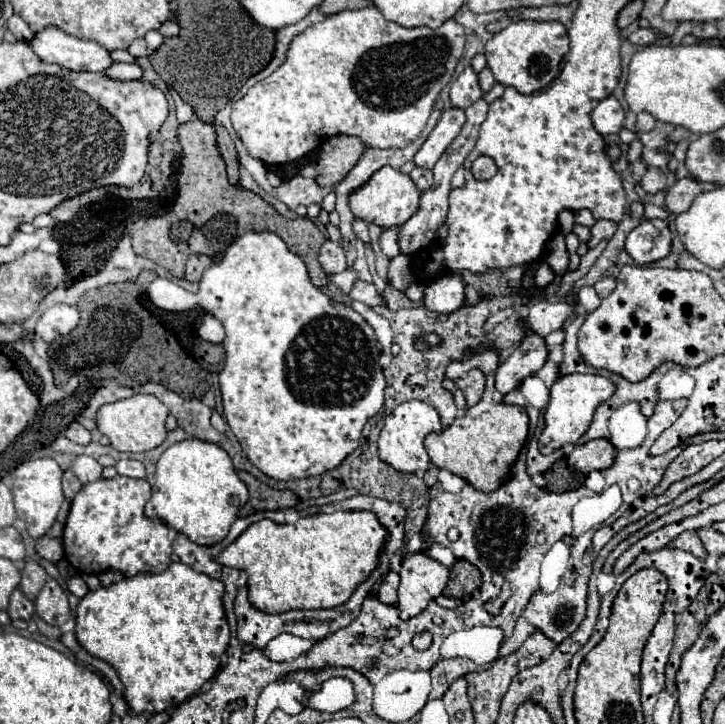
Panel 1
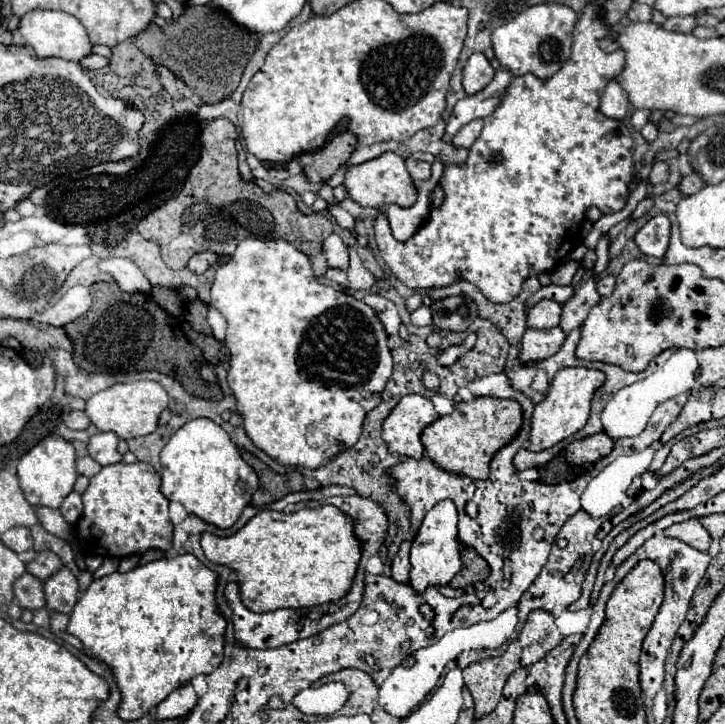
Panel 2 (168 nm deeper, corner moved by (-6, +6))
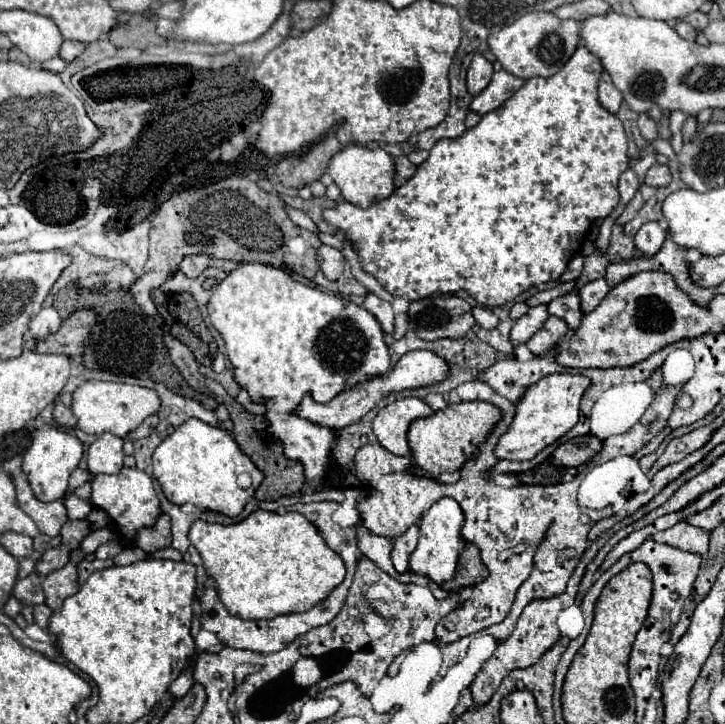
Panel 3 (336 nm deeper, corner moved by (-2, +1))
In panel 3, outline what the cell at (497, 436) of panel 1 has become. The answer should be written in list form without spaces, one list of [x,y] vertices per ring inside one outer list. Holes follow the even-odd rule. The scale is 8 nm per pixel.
[[[486,401],[450,403],[446,409],[436,411],[430,417],[416,419],[408,429],[408,445],[412,449],[414,463],[432,477],[442,473],[454,473],[464,467],[466,461],[474,459],[478,447],[492,433],[494,425],[502,419],[502,411]]]

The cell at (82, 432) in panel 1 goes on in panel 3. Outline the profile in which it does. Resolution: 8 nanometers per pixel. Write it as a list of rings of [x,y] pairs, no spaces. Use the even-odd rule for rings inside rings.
[[[56,401],[54,419],[56,419],[56,423],[60,423],[60,425],[64,425],[64,427],[76,427],[76,417],[74,417],[74,413],[72,413],[68,407],[64,407],[60,401]]]

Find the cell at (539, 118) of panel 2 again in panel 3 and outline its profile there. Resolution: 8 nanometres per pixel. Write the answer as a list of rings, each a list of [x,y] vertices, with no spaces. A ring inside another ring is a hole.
[[[580,45],[568,63],[552,77],[532,77],[528,79],[508,101],[506,105],[500,105],[496,111],[486,113],[480,123],[474,129],[464,131],[460,139],[440,139],[432,149],[428,161],[418,165],[418,171],[412,179],[406,181],[406,185],[398,187],[388,199],[376,201],[368,209],[354,207],[346,201],[338,201],[336,207],[324,209],[324,219],[344,231],[352,243],[356,245],[356,253],[360,257],[362,269],[370,275],[374,275],[382,287],[392,293],[394,297],[404,297],[408,301],[424,299],[434,293],[456,293],[458,289],[464,289],[470,297],[474,297],[480,305],[486,307],[502,307],[510,301],[514,301],[520,293],[528,291],[530,287],[536,287],[546,281],[558,281],[562,271],[566,269],[568,261],[580,251],[582,235],[588,231],[590,223],[598,219],[604,219],[612,213],[612,209],[618,205],[618,177],[628,169],[628,145],[626,145],[626,133],[622,127],[622,121],[604,111],[598,103],[598,81],[602,75],[602,63],[598,57],[594,57],[584,45]]]

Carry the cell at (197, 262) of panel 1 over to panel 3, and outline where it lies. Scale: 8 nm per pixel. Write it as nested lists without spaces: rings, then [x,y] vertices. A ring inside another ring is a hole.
[[[188,255],[180,263],[180,271],[188,277],[198,277],[206,267],[210,267],[210,257],[208,255]]]

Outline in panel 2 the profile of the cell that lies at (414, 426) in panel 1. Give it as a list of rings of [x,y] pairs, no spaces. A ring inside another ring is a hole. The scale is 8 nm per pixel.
[[[420,394],[404,396],[382,424],[382,438],[390,452],[420,460],[424,446],[420,442],[422,430],[438,420],[432,400]]]

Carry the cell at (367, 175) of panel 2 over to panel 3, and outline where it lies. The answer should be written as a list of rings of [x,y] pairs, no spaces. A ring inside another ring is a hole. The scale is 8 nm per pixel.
[[[346,145],[340,153],[332,157],[328,173],[332,175],[334,183],[340,187],[342,197],[356,207],[370,207],[374,201],[386,199],[388,195],[396,191],[394,159],[384,149],[366,149],[358,145]]]

